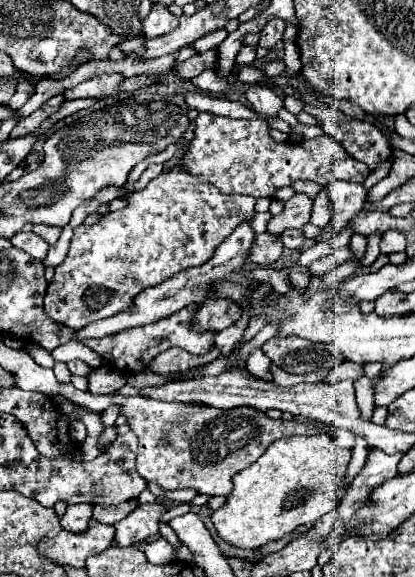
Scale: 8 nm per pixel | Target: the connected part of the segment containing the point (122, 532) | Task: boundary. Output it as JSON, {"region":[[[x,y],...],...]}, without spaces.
{"region":[[[145,504],[137,506],[133,514],[129,514],[125,520],[115,522],[115,542],[117,546],[125,548],[135,542],[143,542],[149,536],[159,532],[159,518],[163,514],[163,504]]]}

